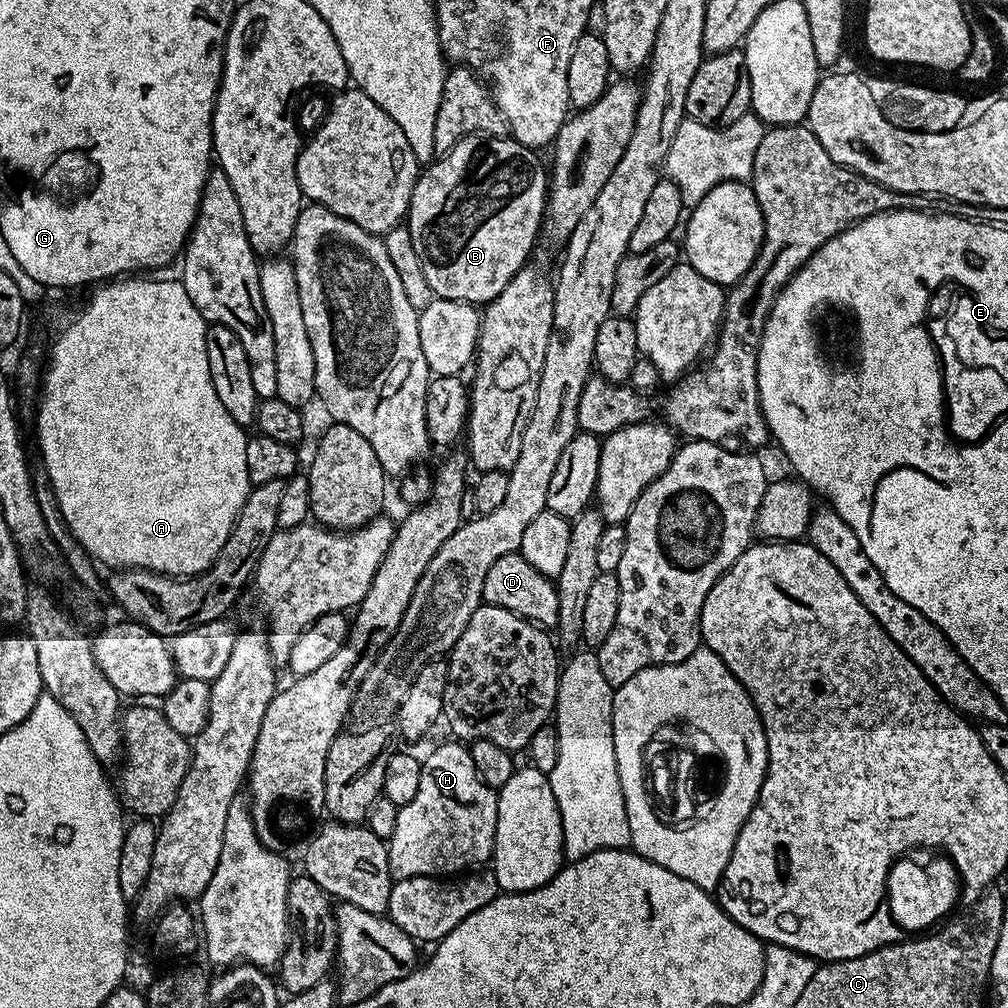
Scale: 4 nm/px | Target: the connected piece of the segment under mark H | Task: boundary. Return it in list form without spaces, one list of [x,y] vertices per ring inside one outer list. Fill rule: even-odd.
[[[451,742],[452,744],[440,744],[427,757],[422,760],[422,782],[418,782],[418,794],[414,794],[414,799],[408,802],[406,806],[398,808],[398,822],[394,826],[394,834],[387,840],[388,845],[388,865],[390,866],[390,874],[393,881],[404,878],[414,878],[415,876],[429,876],[437,878],[448,878],[453,874],[451,872],[458,872],[457,874],[467,873],[469,870],[475,869],[477,866],[484,866],[493,858],[495,850],[495,824],[498,822],[498,800],[497,789],[484,784],[483,778],[479,776],[478,770],[475,769],[475,764],[471,760],[469,753],[461,747],[459,743]]]

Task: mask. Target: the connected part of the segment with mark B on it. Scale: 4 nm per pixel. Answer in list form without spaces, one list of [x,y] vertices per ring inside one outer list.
[[[477,134],[464,136],[448,152],[436,158],[436,161],[433,159],[421,171],[408,203],[406,226],[410,230],[410,238],[414,238],[414,251],[418,254],[418,262],[422,262],[422,274],[426,274],[426,282],[430,282],[433,297],[442,300],[461,300],[473,306],[487,305],[488,301],[493,300],[498,294],[502,294],[502,290],[512,281],[517,270],[529,263],[528,255],[531,254],[532,247],[536,244],[536,236],[538,240],[542,232],[546,193],[550,179],[549,173],[546,171],[545,161],[543,164],[536,156],[539,155],[533,149],[526,147],[525,144],[519,144],[511,138]]]

